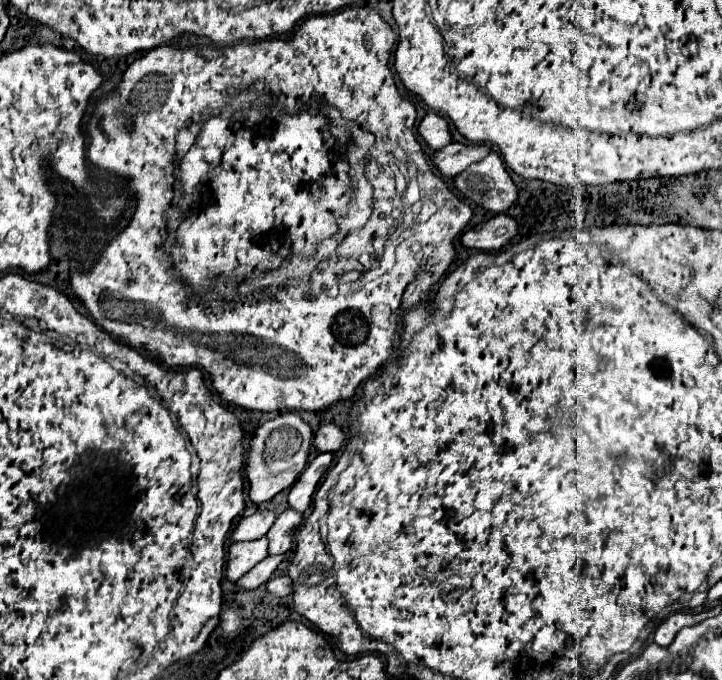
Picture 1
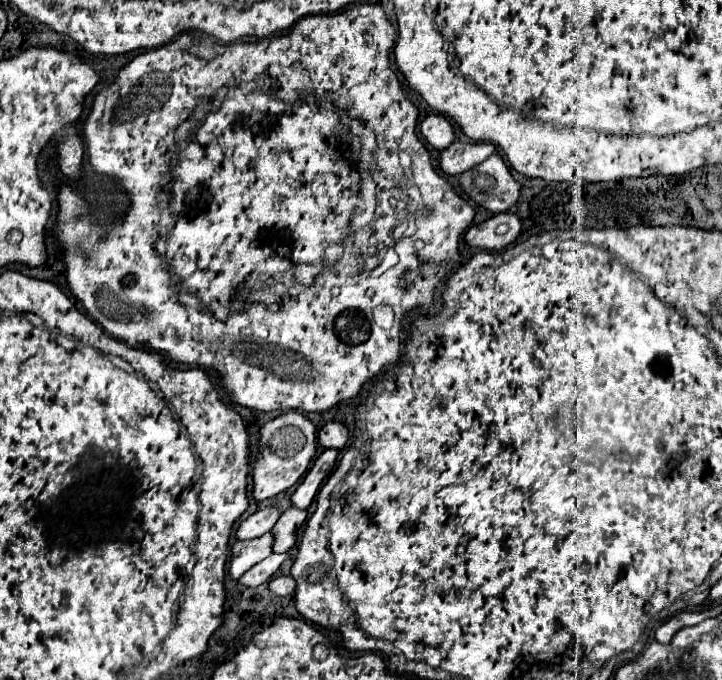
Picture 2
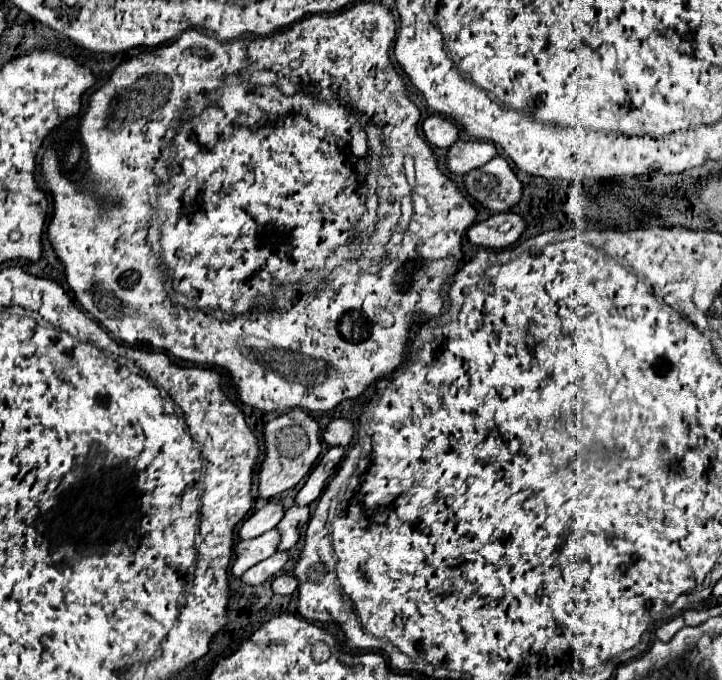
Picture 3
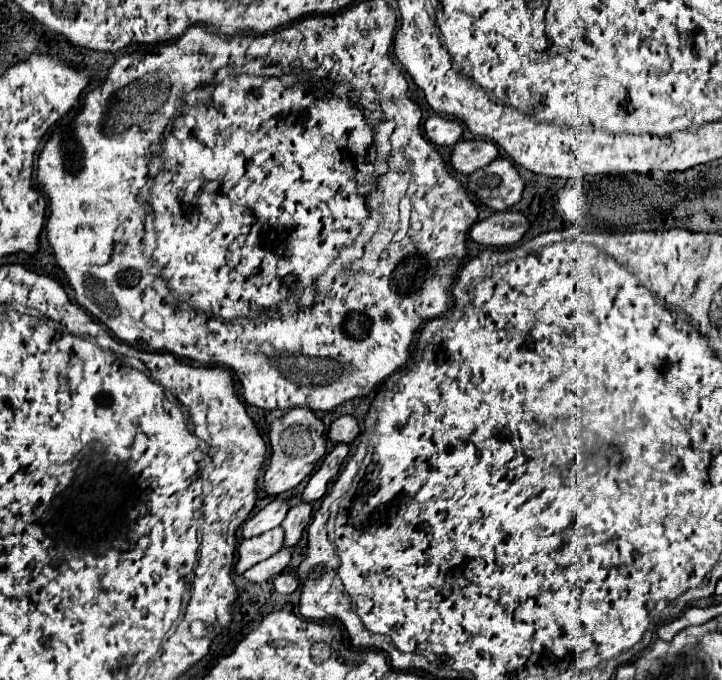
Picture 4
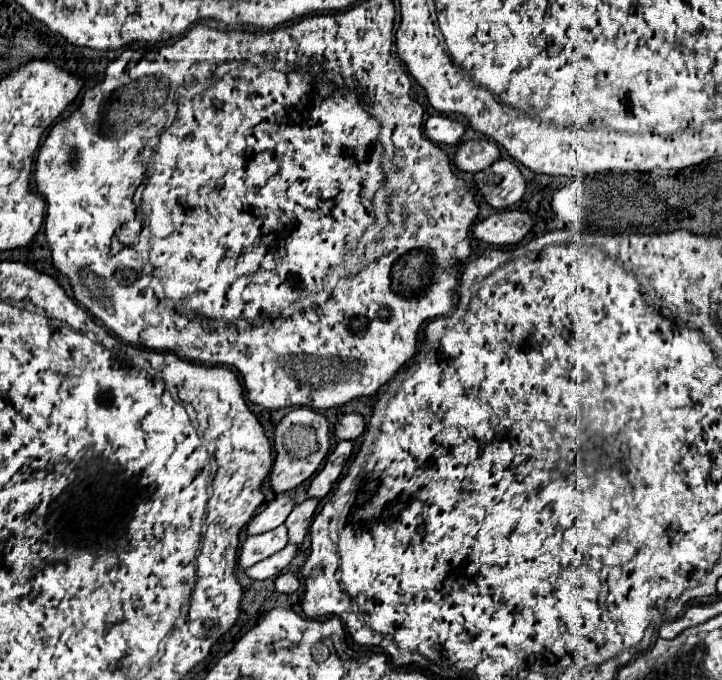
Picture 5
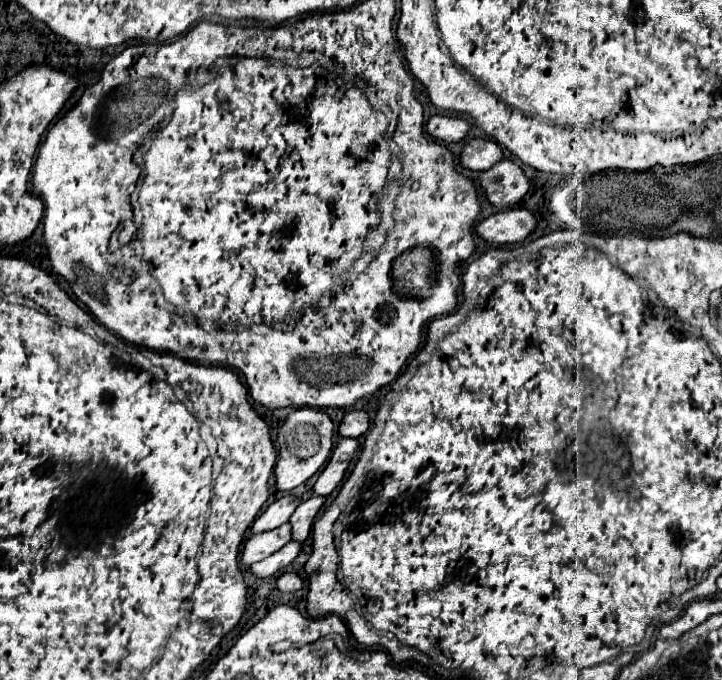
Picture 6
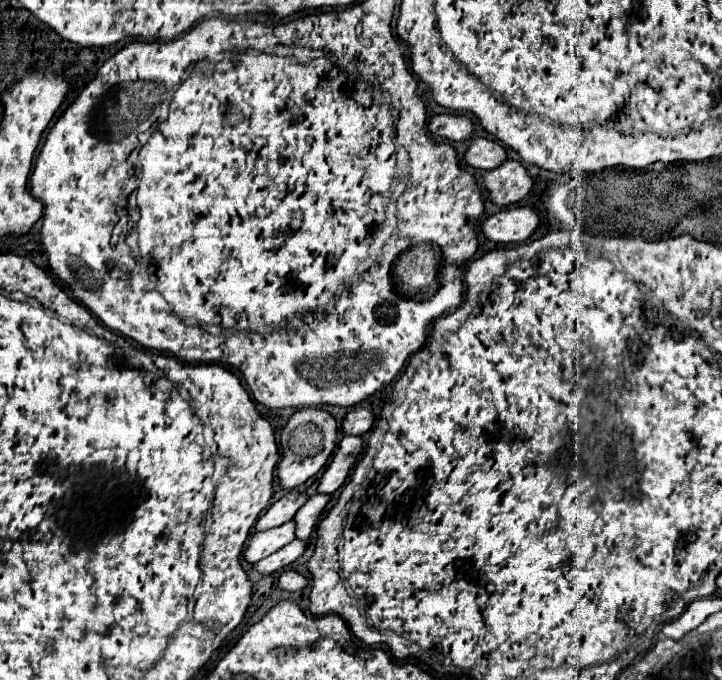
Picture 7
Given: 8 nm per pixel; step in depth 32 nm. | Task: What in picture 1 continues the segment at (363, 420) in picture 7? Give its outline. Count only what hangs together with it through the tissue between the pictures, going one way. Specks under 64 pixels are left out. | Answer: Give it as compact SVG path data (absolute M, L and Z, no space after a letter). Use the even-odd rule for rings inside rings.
M324 424L314 432L314 448L318 452L338 452L344 442L344 432L334 424Z

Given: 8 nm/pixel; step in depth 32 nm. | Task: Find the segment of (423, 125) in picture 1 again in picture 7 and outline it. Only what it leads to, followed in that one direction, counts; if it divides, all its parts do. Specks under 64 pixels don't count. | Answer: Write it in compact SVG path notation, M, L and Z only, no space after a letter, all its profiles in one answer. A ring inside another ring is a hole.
M438 114L432 116L428 130L440 138L452 140L452 142L460 142L470 138L474 124L466 118L466 116L454 116L454 114Z

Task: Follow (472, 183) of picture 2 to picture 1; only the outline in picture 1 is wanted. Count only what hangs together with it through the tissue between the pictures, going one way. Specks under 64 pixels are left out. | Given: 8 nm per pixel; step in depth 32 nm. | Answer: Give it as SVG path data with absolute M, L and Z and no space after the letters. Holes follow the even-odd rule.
M490 152L484 160L470 164L464 172L454 176L454 186L464 198L494 214L508 210L516 200L516 184L510 180L496 152Z

